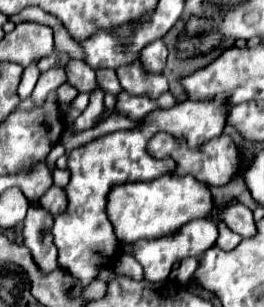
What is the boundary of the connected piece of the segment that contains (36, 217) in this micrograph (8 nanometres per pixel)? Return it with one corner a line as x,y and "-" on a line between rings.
29,208
25,218
25,228
21,232
25,246
31,250
33,260
41,272
53,272
57,268
57,248
51,242
53,216
45,208

